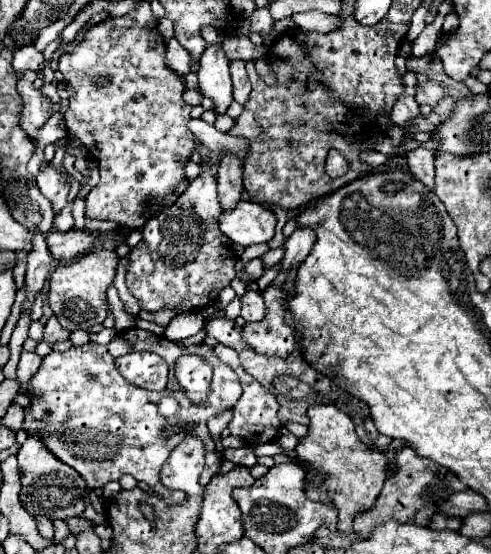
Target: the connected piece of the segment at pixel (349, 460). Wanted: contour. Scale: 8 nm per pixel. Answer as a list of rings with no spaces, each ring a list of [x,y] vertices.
[[[334,404],[326,406],[312,406],[308,408],[308,418],[310,418],[310,428],[308,436],[298,442],[296,454],[310,464],[312,472],[324,472],[328,478],[320,486],[304,486],[306,496],[314,502],[332,502],[338,510],[337,528],[345,534],[353,531],[354,516],[358,512],[366,512],[374,506],[384,480],[390,474],[388,458],[382,452],[368,450],[366,444],[360,442],[360,438],[354,432],[354,422],[352,418],[336,408]]]

